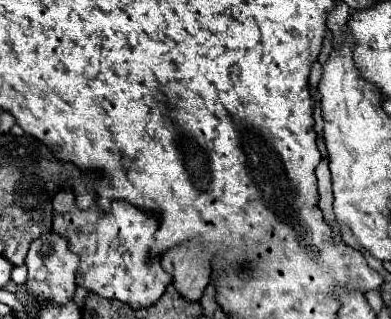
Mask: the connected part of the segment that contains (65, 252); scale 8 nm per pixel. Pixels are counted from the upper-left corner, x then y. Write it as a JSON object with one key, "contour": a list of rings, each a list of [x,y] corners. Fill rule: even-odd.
{"contour":[[[55,231],[43,233],[43,237],[35,239],[29,247],[29,253],[25,257],[25,265],[29,269],[29,281],[27,291],[35,299],[53,299],[55,303],[67,303],[73,297],[75,291],[75,273],[79,265],[79,257],[69,251],[67,239],[63,235],[57,235]]]}

